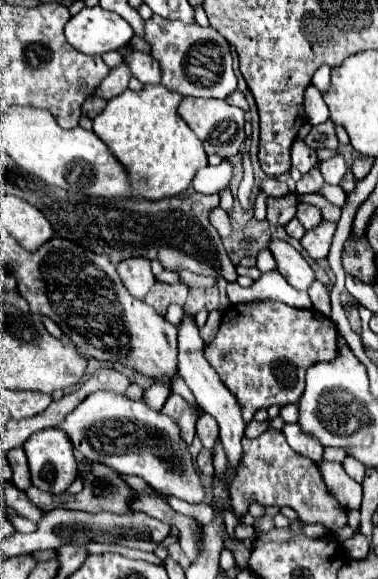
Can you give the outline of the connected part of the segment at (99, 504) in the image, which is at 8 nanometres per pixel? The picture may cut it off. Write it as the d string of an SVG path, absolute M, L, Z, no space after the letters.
M81 464L79 468L85 470L85 488L79 492L79 494L59 494L59 496L53 496L53 494L47 494L47 492L39 492L39 488L35 490L33 486L25 492L27 498L41 510L41 512L49 512L53 508L63 508L63 510L83 510L83 512L115 512L115 514L123 514L123 512L131 512L129 504L131 504L131 498L133 498L133 490L127 486L125 480L121 480L121 476L103 466L103 464L91 464L91 466L85 466Z

